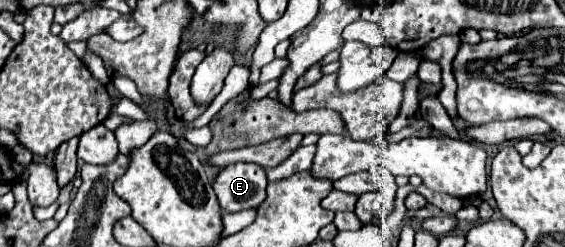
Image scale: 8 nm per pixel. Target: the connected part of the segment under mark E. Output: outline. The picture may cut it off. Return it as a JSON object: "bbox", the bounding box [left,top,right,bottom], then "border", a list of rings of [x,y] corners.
{"bbox":[212,162,266,212],"border":[[[236,162],[220,168],[212,188],[224,212],[258,208],[266,200],[266,170],[258,164]]]}

